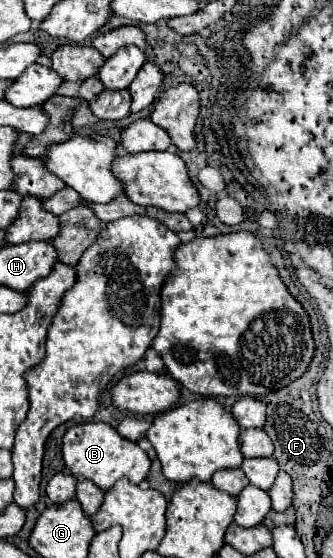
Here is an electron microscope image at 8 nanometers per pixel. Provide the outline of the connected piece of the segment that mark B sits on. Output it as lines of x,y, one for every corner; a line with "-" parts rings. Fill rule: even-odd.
79,423
65,431
61,439
61,455
65,467
81,481
89,479
99,489
107,491
115,485
117,479
127,477
131,483
141,483
149,473
149,457
147,453
133,441
123,439
111,425
107,423

